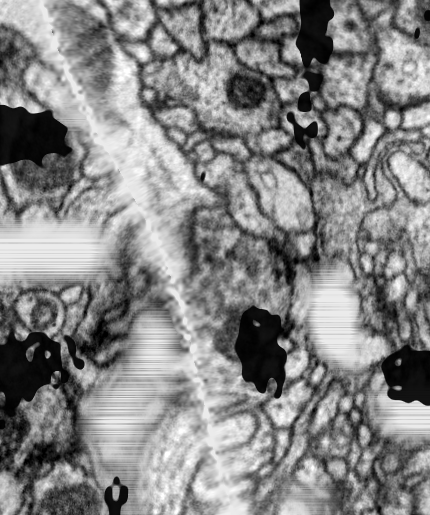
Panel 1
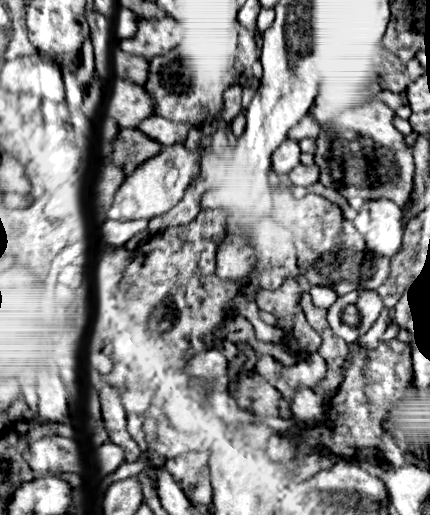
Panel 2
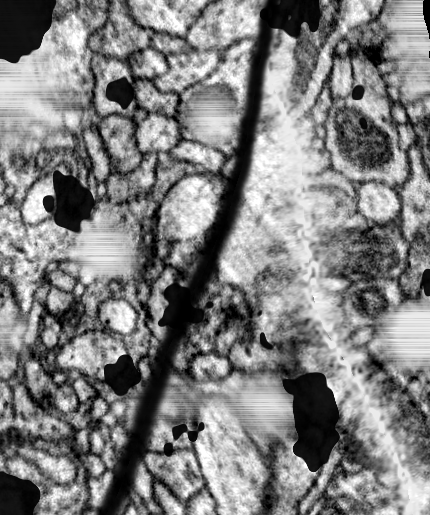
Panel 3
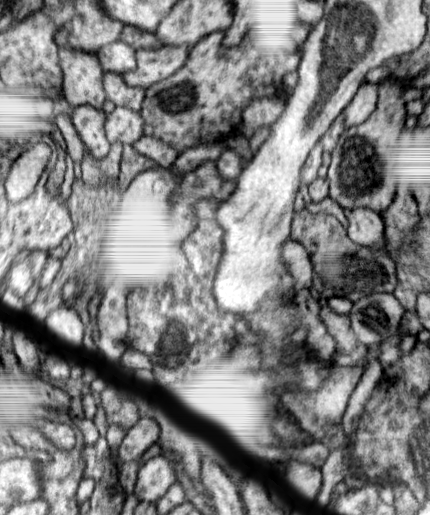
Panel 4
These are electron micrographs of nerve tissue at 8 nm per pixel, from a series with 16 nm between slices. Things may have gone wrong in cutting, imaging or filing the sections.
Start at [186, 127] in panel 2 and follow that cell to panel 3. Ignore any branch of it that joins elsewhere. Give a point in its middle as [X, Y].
[190, 152]

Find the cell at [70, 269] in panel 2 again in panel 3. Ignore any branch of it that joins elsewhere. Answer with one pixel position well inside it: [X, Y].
[61, 279]

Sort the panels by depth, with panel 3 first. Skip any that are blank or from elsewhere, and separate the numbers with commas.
3, 4, 1, 2

